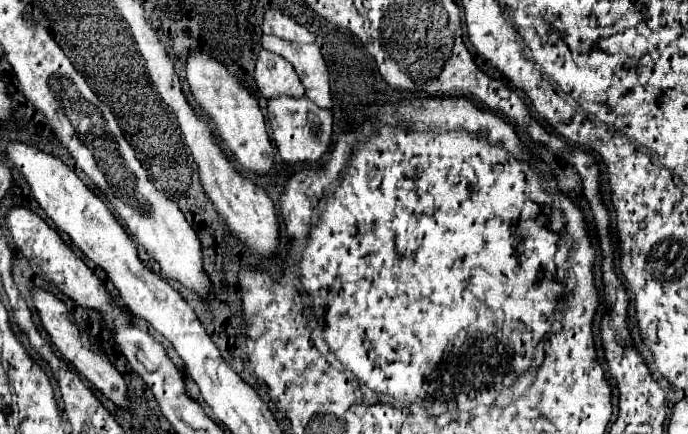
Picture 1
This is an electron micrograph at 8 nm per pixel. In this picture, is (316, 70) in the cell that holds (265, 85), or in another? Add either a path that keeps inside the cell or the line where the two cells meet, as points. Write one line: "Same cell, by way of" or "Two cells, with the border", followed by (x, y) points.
Two cells, with the border (262, 48), (275, 53), (275, 55), (279, 55), (279, 57), (283, 57), (285, 61), (291, 63), (305, 88), (305, 96)

